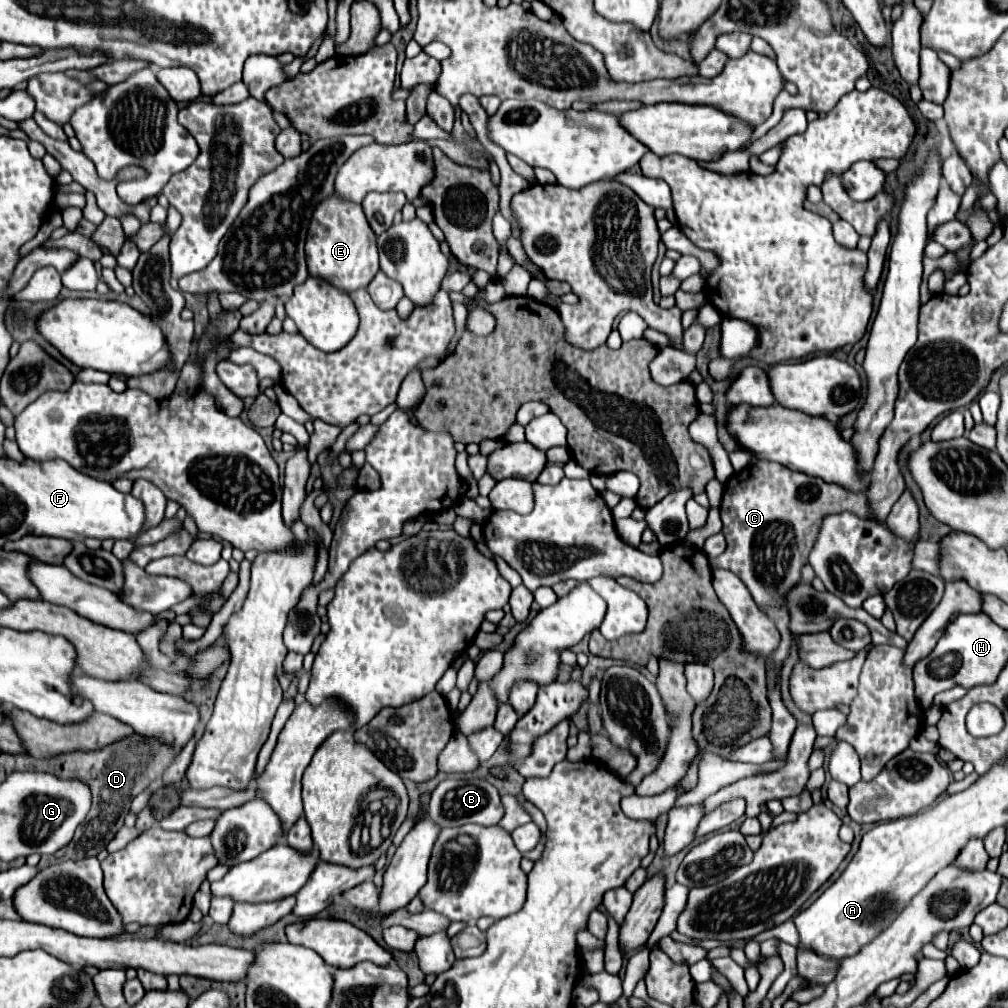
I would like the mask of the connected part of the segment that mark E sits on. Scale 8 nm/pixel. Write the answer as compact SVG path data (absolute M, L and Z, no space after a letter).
M331 196L325 204L317 206L317 212L309 224L305 252L309 274L341 288L343 292L367 288L379 272L377 236L369 228L365 214L361 212L361 204L349 204L345 200L337 200L337 196Z

